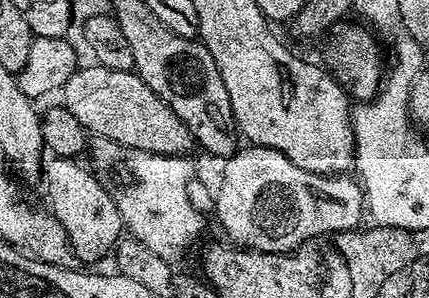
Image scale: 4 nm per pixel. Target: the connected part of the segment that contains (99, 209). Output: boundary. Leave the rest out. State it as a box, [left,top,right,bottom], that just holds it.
[42,156,125,260]

